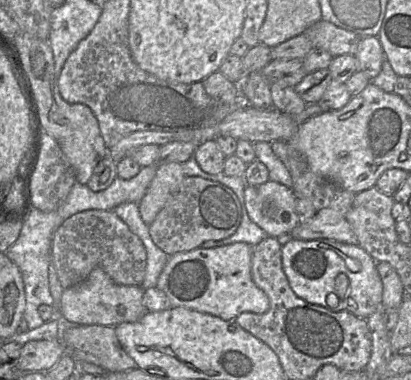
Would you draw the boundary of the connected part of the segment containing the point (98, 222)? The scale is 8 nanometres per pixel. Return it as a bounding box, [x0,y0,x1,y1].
[51,210,147,289]

